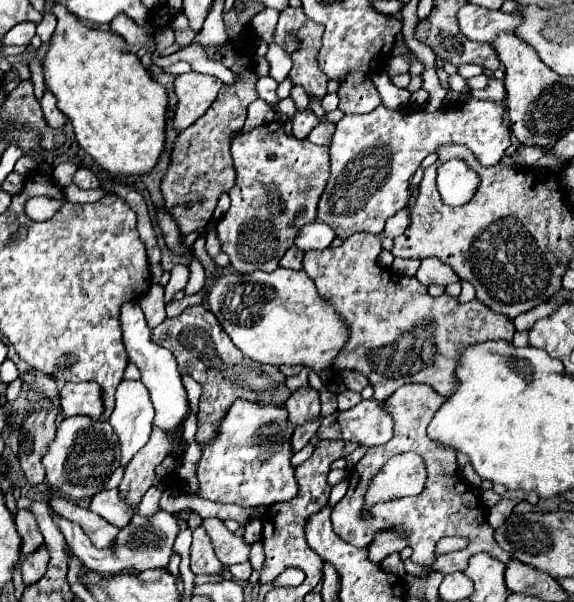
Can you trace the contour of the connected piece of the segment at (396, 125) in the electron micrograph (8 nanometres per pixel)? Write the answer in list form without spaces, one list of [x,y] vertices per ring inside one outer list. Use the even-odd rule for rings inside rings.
[[[470,99],[470,101],[460,101],[458,105],[456,103],[444,105],[436,113],[430,113],[421,107],[406,111],[406,109],[386,109],[384,105],[378,105],[372,113],[366,115],[344,115],[336,123],[336,133],[330,143],[332,167],[330,167],[330,179],[320,197],[318,219],[330,225],[336,236],[343,239],[357,232],[380,233],[384,229],[386,219],[408,205],[410,177],[420,167],[422,159],[434,153],[438,147],[446,143],[466,145],[482,165],[496,165],[504,157],[504,151],[510,147],[510,129],[504,125],[504,113],[506,113],[504,103]],[[350,199],[366,199],[366,205],[354,207],[348,213],[344,213],[344,207]]]

